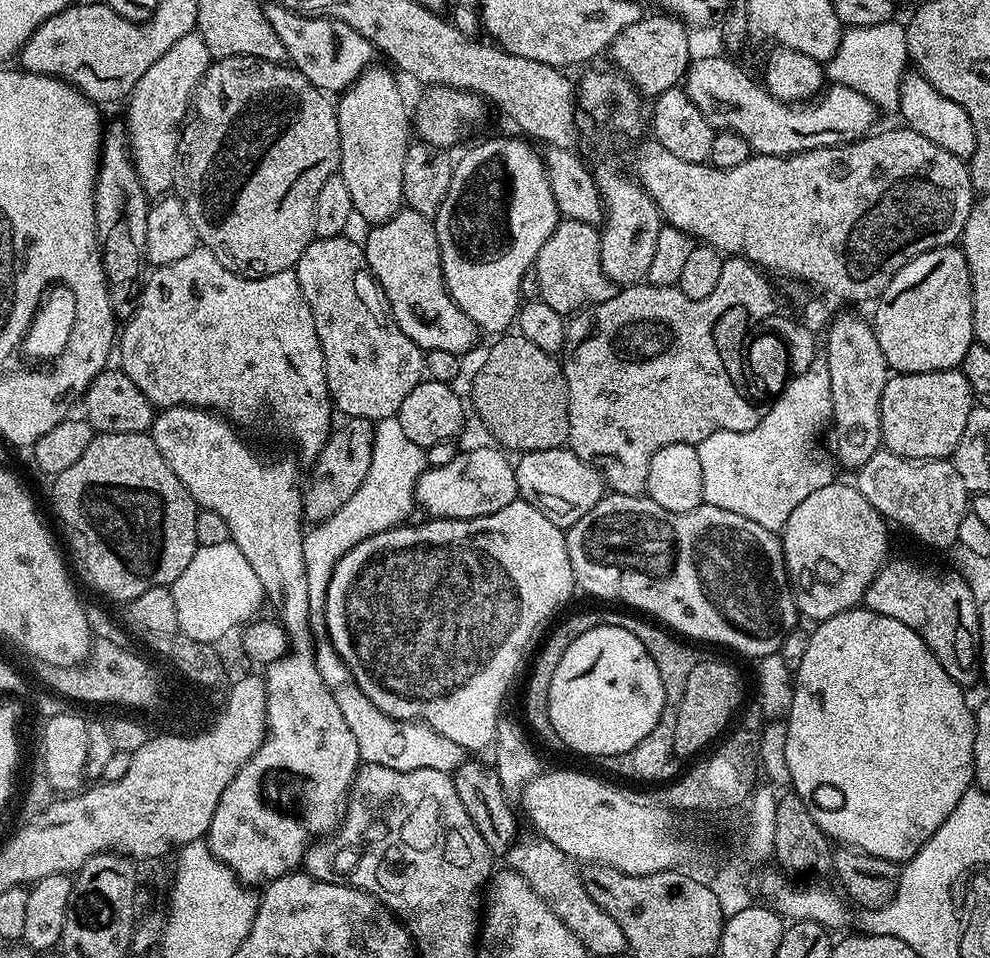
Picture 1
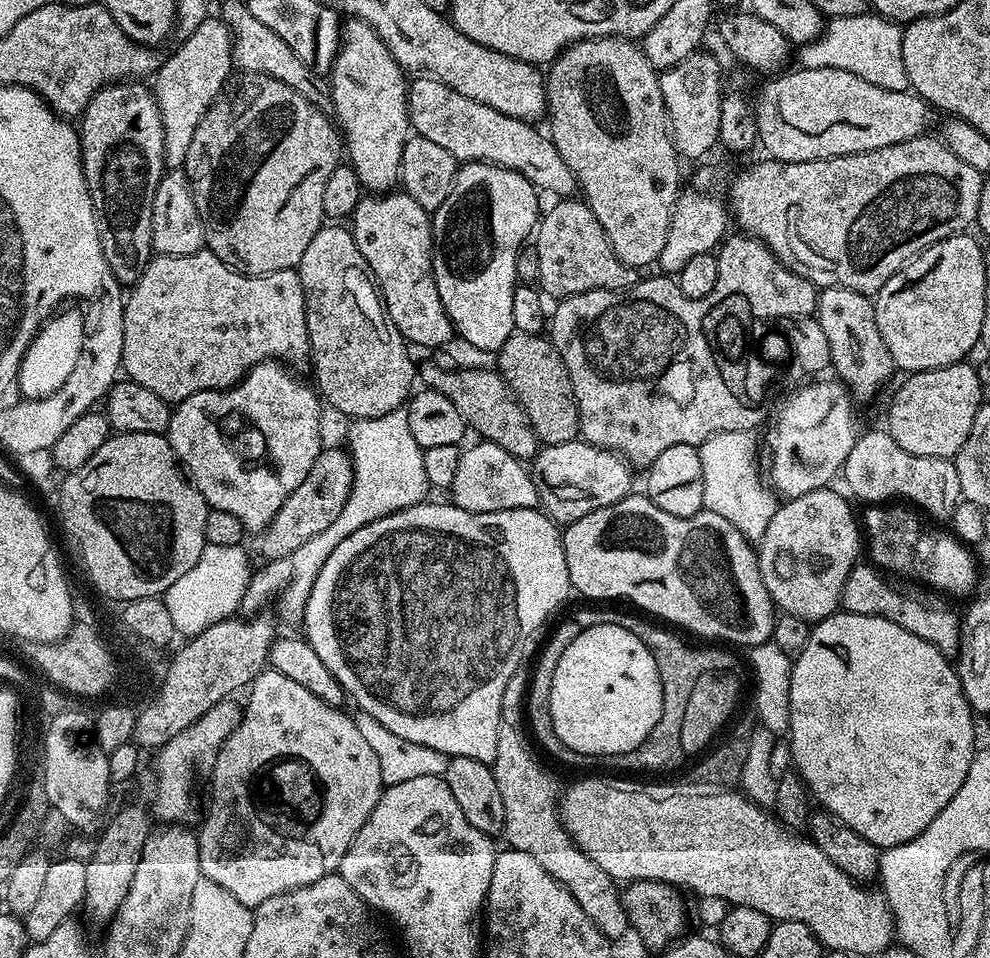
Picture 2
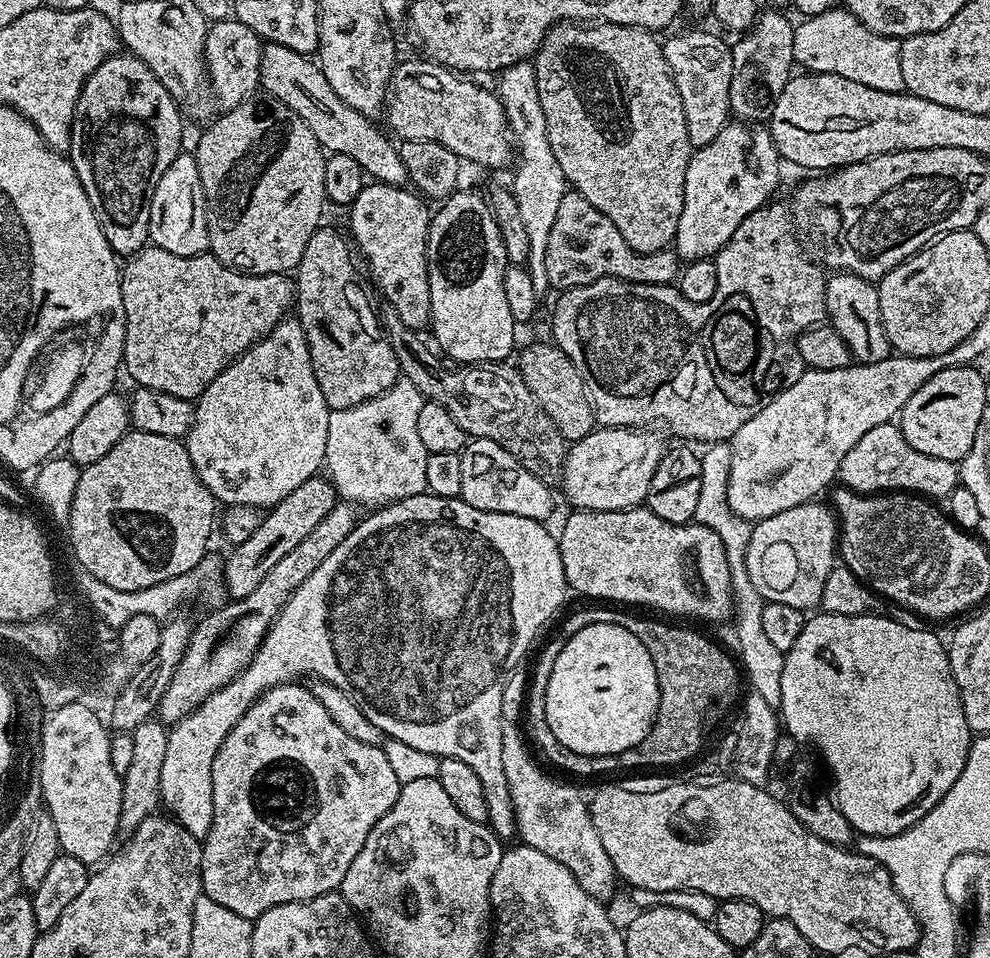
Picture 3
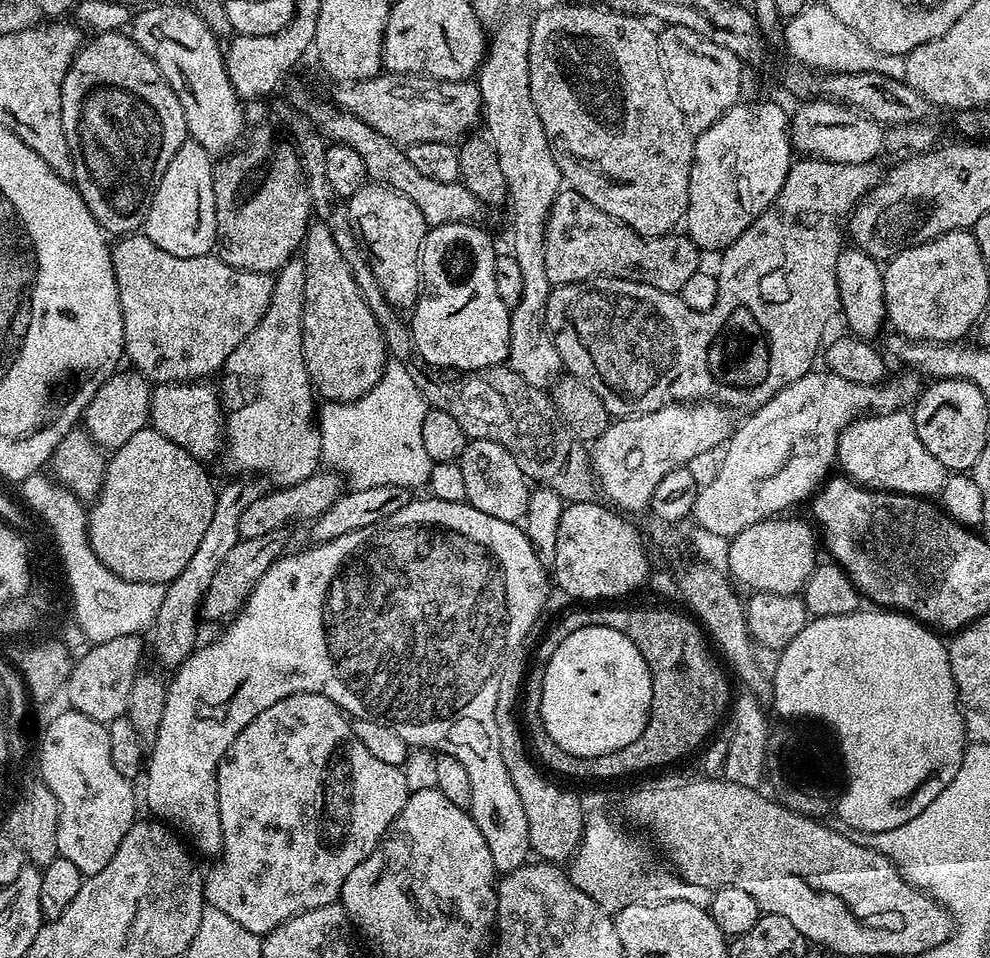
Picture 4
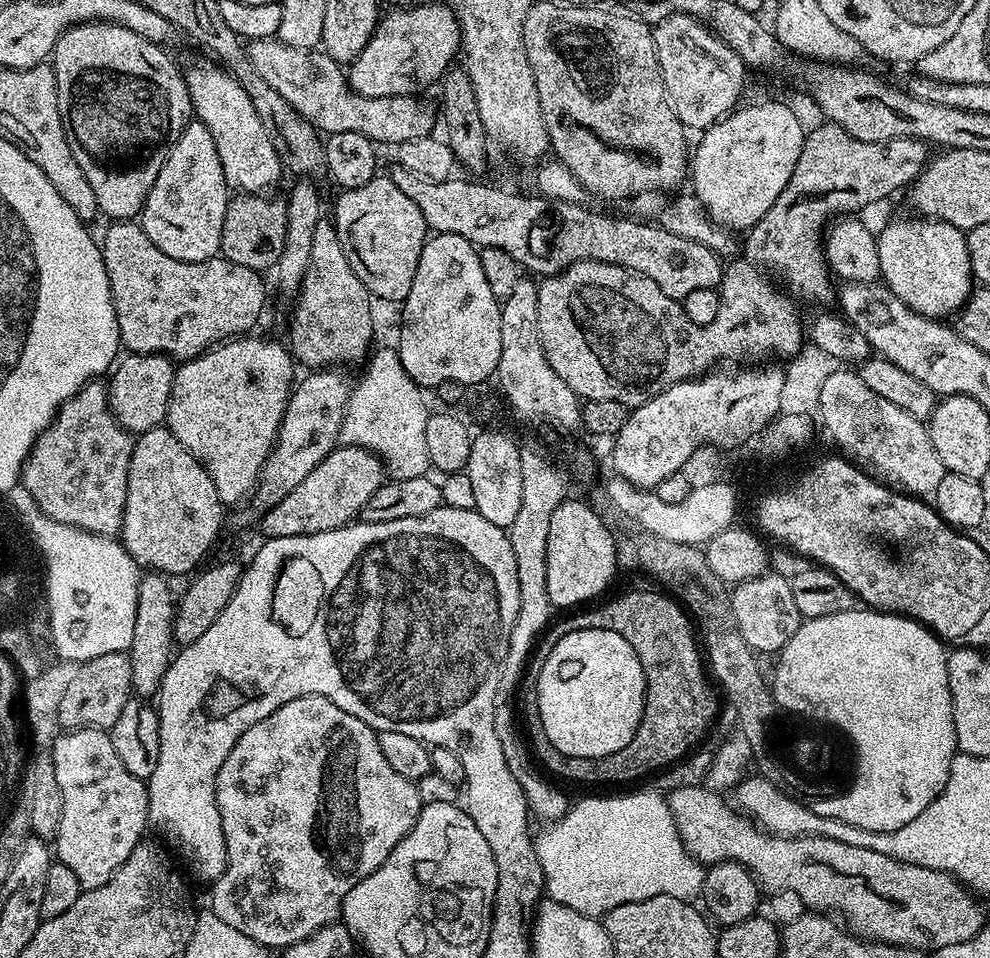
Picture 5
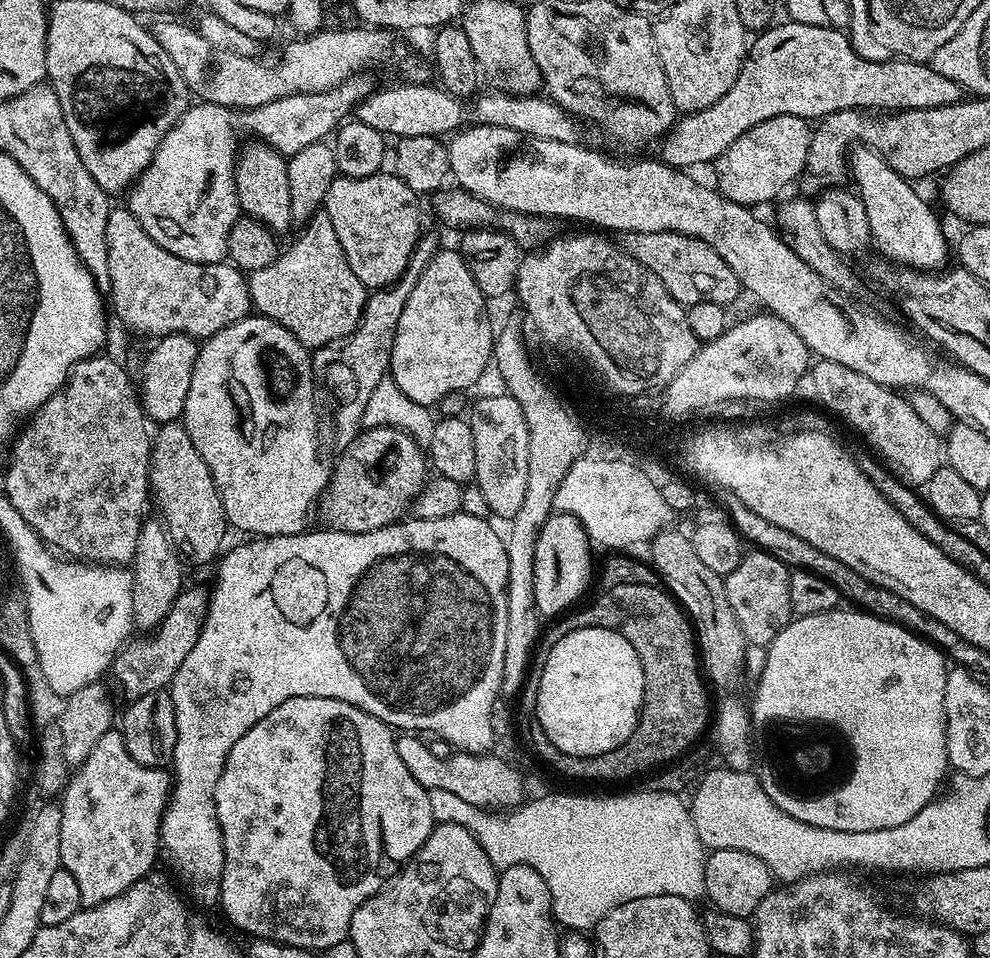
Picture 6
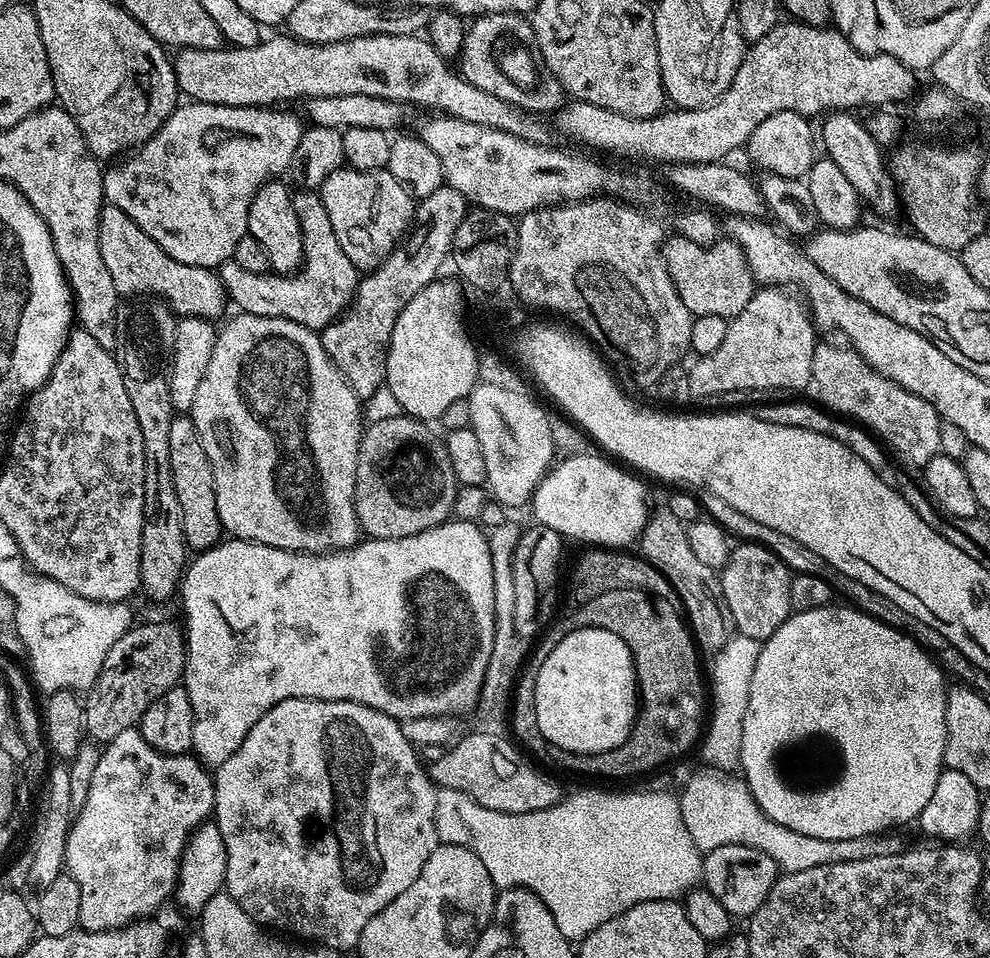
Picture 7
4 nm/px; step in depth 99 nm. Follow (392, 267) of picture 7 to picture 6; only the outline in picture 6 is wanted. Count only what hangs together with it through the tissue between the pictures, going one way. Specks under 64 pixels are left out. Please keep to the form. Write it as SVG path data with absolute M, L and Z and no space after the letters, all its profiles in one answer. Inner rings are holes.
M428 234L421 235L400 279L395 280L388 288L375 289L369 295L355 330L343 340L337 340L335 344L328 344L311 353L312 372L322 385L323 391L325 388L336 403L337 449L344 449L362 430L366 402L370 402L370 394L374 394L378 382L382 382L389 375L394 338L398 334L398 318L402 318L406 298L410 298L410 290L414 290L422 270L426 270L430 258L434 258L437 251L435 238Z

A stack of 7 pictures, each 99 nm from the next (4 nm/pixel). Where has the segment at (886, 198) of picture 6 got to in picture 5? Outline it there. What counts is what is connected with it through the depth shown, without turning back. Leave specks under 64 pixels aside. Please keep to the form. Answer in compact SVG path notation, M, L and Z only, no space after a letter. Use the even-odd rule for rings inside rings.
M935 218L892 220L876 236L880 280L910 310L931 320L955 317L974 291L968 238L961 229Z

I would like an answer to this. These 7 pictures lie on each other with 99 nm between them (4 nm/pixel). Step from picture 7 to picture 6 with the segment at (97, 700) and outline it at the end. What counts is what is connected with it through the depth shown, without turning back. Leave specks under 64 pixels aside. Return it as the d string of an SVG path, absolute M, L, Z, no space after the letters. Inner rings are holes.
M207 587L181 588L178 598L174 598L174 606L170 606L170 614L162 618L151 635L140 634L129 639L113 658L110 676L116 679L117 686L128 695L129 701L138 699L142 694L163 692L171 685L174 674L178 674L178 666L186 662L186 654L190 654L190 650L194 650L194 642L198 642L198 634L208 613L209 595Z

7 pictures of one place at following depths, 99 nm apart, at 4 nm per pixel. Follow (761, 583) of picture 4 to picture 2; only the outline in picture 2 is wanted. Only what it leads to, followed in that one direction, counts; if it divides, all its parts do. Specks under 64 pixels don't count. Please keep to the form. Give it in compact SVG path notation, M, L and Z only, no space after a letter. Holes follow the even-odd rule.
M827 486L810 490L800 497L785 499L771 518L764 536L758 541L762 582L766 582L770 598L781 613L789 612L809 622L824 620L840 608L842 586L846 586L850 570L862 556L861 521L857 513L856 516L852 513L852 508L848 505L849 497L839 496L834 489L835 487Z

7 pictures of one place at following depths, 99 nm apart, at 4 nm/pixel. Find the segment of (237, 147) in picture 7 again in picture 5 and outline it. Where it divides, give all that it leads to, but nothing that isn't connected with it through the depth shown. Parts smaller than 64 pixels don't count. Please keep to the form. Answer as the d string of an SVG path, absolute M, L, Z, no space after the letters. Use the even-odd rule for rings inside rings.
M416 2L411 8L388 10L381 15L370 42L366 42L360 57L352 61L346 75L352 91L363 96L410 96L427 84L443 80L461 48L460 20L452 8L447 3ZM192 118L184 125L182 134L168 152L166 162L146 198L144 211L140 213L138 223L150 238L150 242L154 242L158 250L162 250L162 254L170 254L170 258L178 258L182 262L210 260L220 251L222 222L226 218L229 199L230 189L222 174L222 162L218 162L214 138L210 138L210 130L206 130L201 120Z

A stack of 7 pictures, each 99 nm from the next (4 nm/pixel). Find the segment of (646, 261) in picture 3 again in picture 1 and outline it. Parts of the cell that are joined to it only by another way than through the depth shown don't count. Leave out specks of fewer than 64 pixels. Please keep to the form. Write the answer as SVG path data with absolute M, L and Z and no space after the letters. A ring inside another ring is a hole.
M561 219L556 229L550 234L550 238L538 250L534 271L538 278L539 299L544 300L546 306L558 310L558 314L562 314L565 318L571 317L581 308L589 308L598 302L606 302L618 291L617 285L612 283L611 278L604 273L602 268L600 233L601 229L595 224Z

